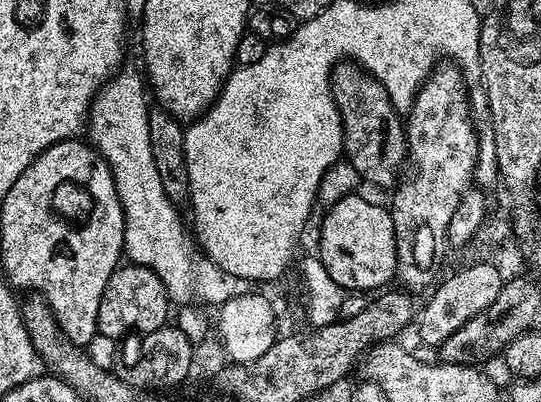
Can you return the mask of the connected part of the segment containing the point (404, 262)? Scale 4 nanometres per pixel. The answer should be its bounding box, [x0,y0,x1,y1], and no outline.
[390,64,482,292]

